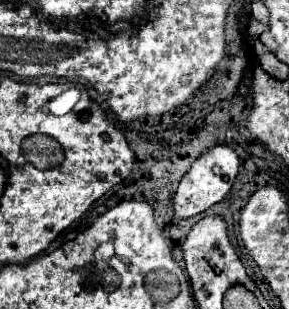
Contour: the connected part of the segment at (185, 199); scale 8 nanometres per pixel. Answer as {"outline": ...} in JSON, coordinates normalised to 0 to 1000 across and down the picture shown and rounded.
{"outline":[[[751,466],[737,479],[723,479],[716,492],[702,492],[661,537],[661,550],[626,576],[619,589],[619,608],[606,621],[606,641],[599,641],[599,680],[606,680],[606,699],[626,699],[626,706],[661,706],[661,699],[682,699],[696,686],[709,686],[716,673],[730,673],[737,660],[765,654],[785,621],[799,615],[806,602],[806,583],[820,570],[820,550],[827,550],[827,505],[820,492],[785,472],[785,466]]]}

